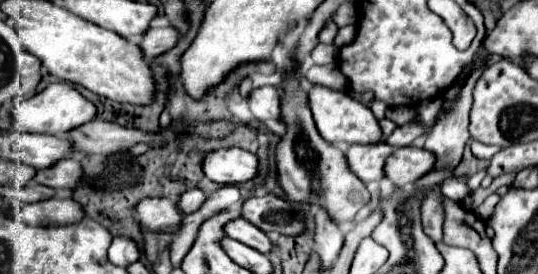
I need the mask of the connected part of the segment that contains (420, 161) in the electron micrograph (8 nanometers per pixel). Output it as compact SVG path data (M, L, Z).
M401 147L395 149L387 159L385 175L393 181L395 187L409 187L427 175L435 167L435 155L423 147Z

